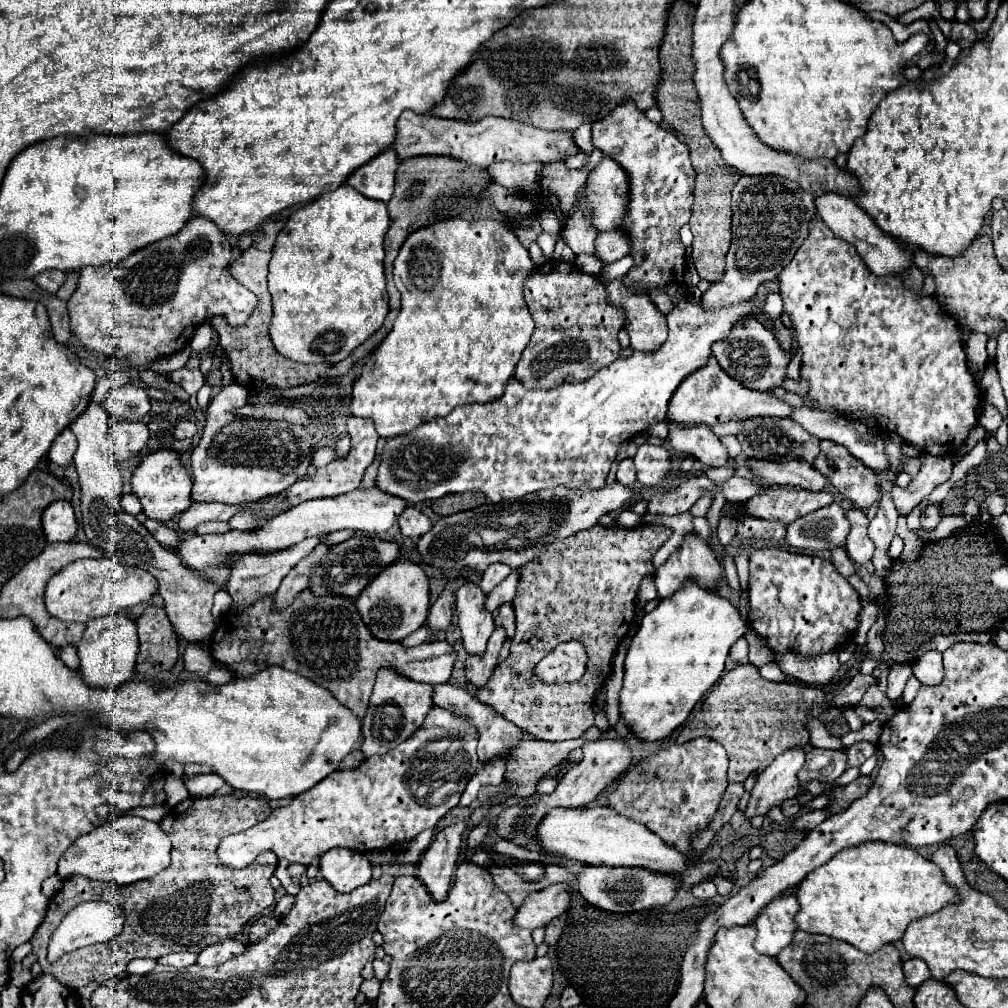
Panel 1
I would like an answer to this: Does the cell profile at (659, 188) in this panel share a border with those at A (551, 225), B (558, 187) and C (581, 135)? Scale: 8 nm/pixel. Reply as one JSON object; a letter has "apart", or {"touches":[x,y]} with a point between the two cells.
{"A":"apart","B":{"touches":[600,150]},"C":{"touches":[591,136]}}

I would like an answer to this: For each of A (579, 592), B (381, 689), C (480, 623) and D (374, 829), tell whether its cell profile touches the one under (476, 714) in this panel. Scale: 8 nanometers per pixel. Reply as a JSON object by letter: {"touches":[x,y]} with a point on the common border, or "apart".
{"A":{"touches":[495,709]},"B":{"touches":[432,696]},"C":"apart","D":{"touches":[470,724]}}

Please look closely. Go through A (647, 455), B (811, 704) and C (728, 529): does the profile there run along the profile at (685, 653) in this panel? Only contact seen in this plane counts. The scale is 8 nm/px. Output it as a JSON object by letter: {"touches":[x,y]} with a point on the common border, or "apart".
{"A":"apart","B":{"touches":[714,683]},"C":"apart"}

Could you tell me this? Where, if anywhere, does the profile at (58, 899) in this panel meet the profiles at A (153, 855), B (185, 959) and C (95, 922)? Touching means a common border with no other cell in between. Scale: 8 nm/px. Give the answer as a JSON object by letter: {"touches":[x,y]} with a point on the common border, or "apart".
{"A":{"touches":[137,880]},"B":{"touches":[166,954]},"C":{"touches":[88,945]}}

